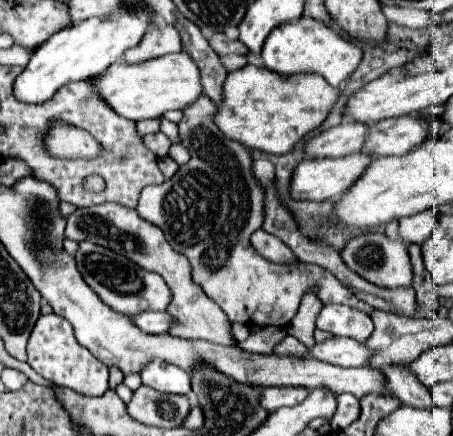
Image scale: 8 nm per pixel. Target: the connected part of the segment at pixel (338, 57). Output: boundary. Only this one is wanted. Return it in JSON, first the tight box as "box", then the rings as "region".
{"box":[263,16,363,86],"region":[[[301,16],[293,24],[279,24],[275,32],[267,38],[267,44],[263,44],[263,62],[269,70],[291,76],[301,72],[315,72],[321,74],[331,86],[339,86],[341,80],[349,78],[353,70],[359,66],[363,58],[363,50],[355,46],[351,40],[343,38],[335,30],[331,30],[325,24],[319,24],[319,20],[311,20]]]}

